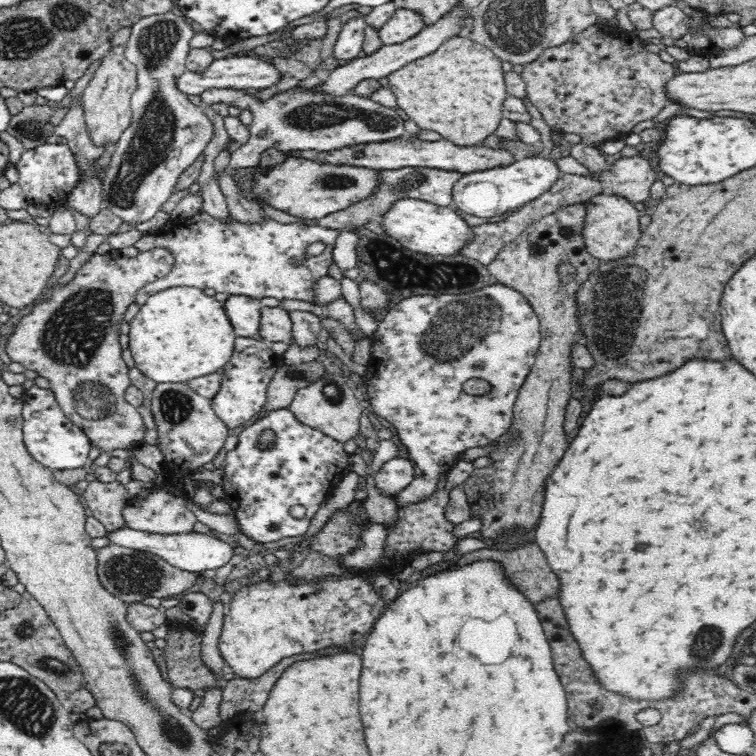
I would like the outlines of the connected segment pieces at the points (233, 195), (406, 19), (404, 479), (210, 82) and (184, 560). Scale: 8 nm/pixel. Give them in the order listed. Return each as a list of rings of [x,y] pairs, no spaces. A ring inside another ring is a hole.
[[[222,170],[215,174],[217,174],[218,185],[220,185],[232,216],[245,224],[260,222],[266,216],[260,204],[248,201],[239,194],[239,188],[235,186],[234,179],[228,171]]]
[[[397,8],[388,22],[379,30],[384,45],[400,44],[416,36],[424,27],[424,17],[416,10]]]
[[[397,455],[382,464],[374,479],[384,494],[394,497],[400,489],[408,486],[415,479],[415,474],[412,460]]]
[[[251,53],[236,54],[225,58],[214,59],[203,71],[186,71],[178,80],[176,86],[182,92],[196,96],[212,88],[230,88],[232,90],[246,90],[246,88],[261,89],[276,84],[279,79],[278,70],[272,64],[253,56]]]
[[[124,526],[116,530],[107,531],[107,539],[109,544],[154,554],[176,568],[196,574],[205,570],[214,570],[214,568],[217,569],[228,564],[235,552],[232,546],[221,539],[192,532],[186,534],[150,534]]]

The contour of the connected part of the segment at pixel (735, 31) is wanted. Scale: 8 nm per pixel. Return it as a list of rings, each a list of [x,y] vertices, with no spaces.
[[[693,7],[692,14],[688,14],[689,25],[686,32],[677,39],[671,40],[676,48],[684,48],[691,54],[711,57],[720,50],[734,50],[738,48],[747,36],[738,25],[712,25],[712,15],[704,9]]]

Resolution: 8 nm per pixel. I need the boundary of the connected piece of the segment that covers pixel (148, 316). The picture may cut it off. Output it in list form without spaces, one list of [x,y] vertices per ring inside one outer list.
[[[176,286],[147,298],[130,322],[128,338],[135,367],[146,378],[157,383],[184,383],[226,365],[237,337],[222,303],[192,286]]]

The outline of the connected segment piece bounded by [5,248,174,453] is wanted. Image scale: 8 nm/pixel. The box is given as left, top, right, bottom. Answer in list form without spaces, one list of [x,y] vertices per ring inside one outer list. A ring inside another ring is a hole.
[[[164,248],[142,251],[134,258],[117,254],[94,255],[68,283],[57,281],[46,291],[44,298],[36,303],[28,314],[16,320],[12,333],[7,338],[5,353],[11,362],[18,362],[26,370],[34,370],[37,376],[46,378],[56,402],[72,424],[87,434],[91,446],[100,453],[112,450],[133,450],[144,443],[147,427],[137,407],[125,399],[126,389],[131,385],[127,375],[128,366],[120,356],[120,324],[126,309],[136,302],[136,294],[150,282],[172,271],[174,258]]]

